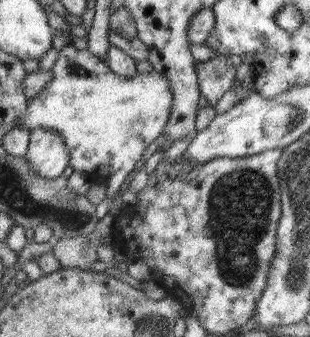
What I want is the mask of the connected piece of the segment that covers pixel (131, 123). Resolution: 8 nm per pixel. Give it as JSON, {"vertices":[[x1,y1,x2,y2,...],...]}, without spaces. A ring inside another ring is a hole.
{"vertices":[[66,45,58,52,58,58,54,64,54,67,50,71,50,74,52,74,52,78,50,79,50,82,46,84,46,89,42,93,39,93,34,99,28,100,28,109,26,110,25,114,23,114,19,118,19,122,17,122,17,126,22,126,24,128,27,128,30,133,32,129,37,128,45,128,50,129,51,131,57,132,64,141,64,144,66,145,66,148,69,152,69,166,74,169,76,172,86,172,89,175,92,174,92,172,96,172,100,170,100,168,106,168,110,166,110,178,107,182,107,189,105,192,105,199,102,201,102,204,111,204,108,202,110,198,113,198,114,194,119,191,119,187,123,185,124,180,126,180,126,177,132,172,136,164,138,164,138,161,142,158,142,154,144,154,144,150,146,150,146,147,149,146,150,143,156,140,158,136,163,134,163,130,166,128,166,125,168,124,168,119,170,116,170,113,172,111,172,90,170,90,170,82,168,79,166,79,164,76,160,76,158,72,152,71,152,72,136,72,134,76,130,77,120,77,117,76,110,68,105,65,103,62,100,62,94,54,90,54,88,50,78,50,78,48,74,47,73,45]]}

